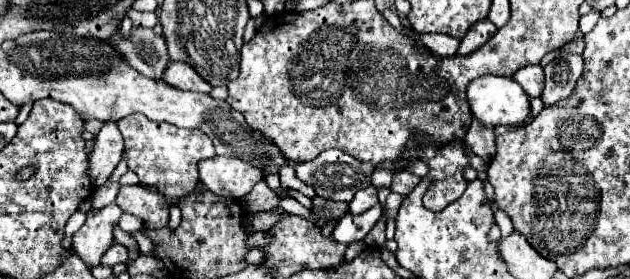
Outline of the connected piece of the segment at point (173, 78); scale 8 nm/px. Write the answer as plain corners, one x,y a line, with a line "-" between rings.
171,60
163,72
163,80
169,86
175,86
179,90
195,90
195,92
211,92
211,84
205,82
187,62
175,62

